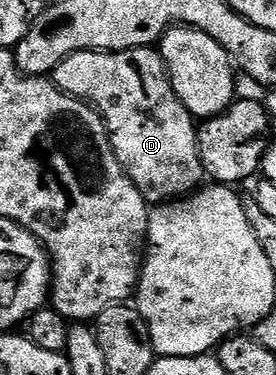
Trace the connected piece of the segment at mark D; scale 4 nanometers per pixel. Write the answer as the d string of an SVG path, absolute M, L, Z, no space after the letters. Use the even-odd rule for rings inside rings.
M159 50L79 51L67 55L50 78L59 91L95 107L108 131L112 152L149 204L175 201L205 182L196 141L197 120L174 93Z

